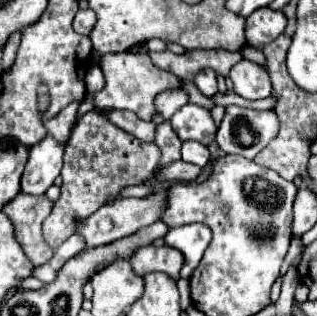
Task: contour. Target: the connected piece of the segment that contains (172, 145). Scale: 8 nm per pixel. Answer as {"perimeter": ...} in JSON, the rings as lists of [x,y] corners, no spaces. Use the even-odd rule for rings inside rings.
{"perimeter":[[[164,120],[164,122],[158,124],[158,128],[156,128],[156,140],[154,142],[162,150],[162,164],[168,164],[168,162],[180,158],[180,146],[182,146],[182,142],[176,136],[176,132],[172,130],[172,126],[170,126],[168,120]]]}

